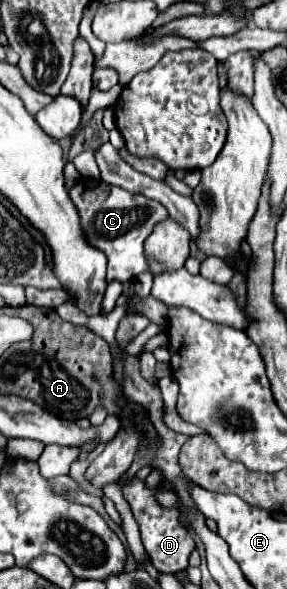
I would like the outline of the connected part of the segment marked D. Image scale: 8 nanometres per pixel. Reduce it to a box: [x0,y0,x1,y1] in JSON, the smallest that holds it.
[124,479,194,573]

